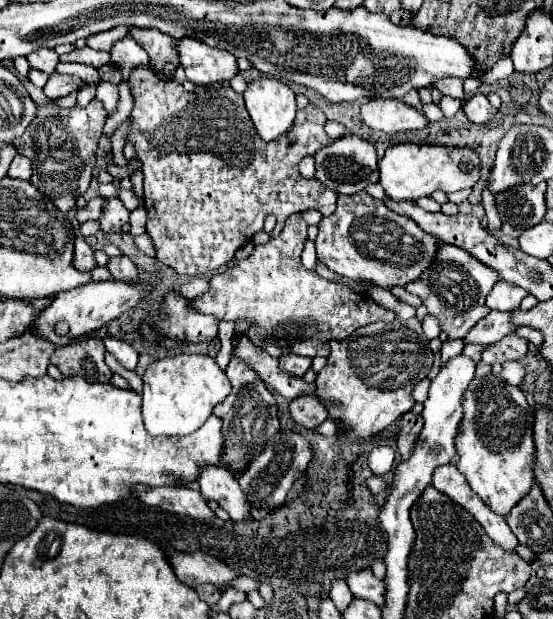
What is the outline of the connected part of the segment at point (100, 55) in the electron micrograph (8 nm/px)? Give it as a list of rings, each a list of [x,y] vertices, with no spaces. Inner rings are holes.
[[[86,46],[86,48],[80,48],[80,50],[74,48],[68,54],[62,54],[60,62],[78,62],[78,64],[100,68],[104,64],[110,64],[110,54],[108,52],[98,52],[98,50],[92,50],[92,48]]]

